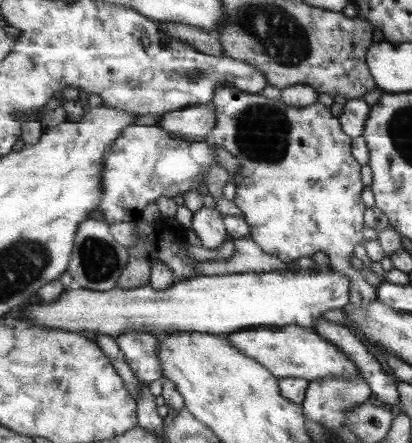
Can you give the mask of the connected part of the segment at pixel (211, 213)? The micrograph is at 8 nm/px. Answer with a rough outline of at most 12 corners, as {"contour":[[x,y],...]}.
{"contour":[[205,206],[192,215],[191,229],[206,249],[228,240],[223,215]]}

